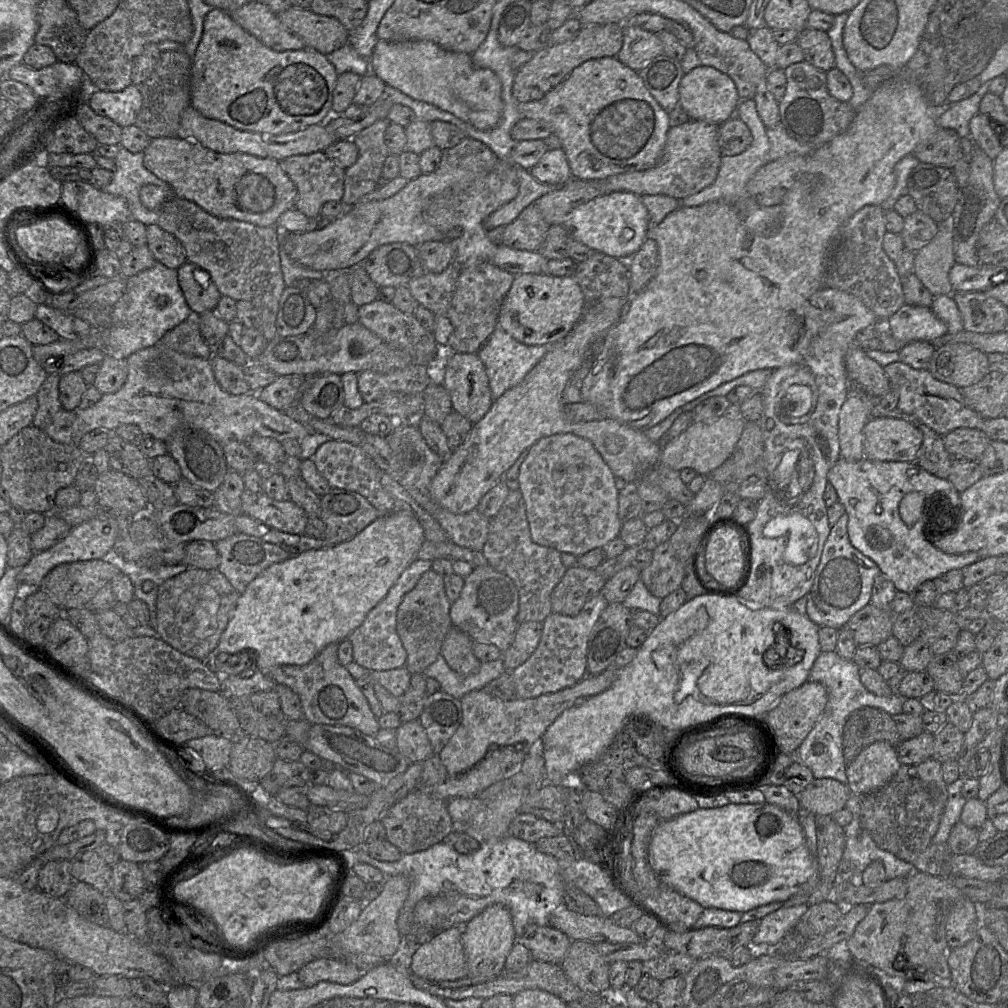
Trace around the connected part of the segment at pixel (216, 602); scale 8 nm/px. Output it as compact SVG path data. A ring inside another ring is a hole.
M189 567L168 579L158 591L157 632L160 638L179 652L205 660L217 647L237 605L240 594L218 569Z

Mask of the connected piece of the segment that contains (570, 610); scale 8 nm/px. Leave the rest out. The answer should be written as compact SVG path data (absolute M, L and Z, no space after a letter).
M579 565L568 568L552 591L552 612L576 616L592 597L600 593L606 581L595 569Z

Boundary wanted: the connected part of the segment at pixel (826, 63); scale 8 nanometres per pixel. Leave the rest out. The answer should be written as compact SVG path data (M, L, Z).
M806 26L799 32L796 41L804 53L805 61L825 72L835 67L835 56L826 31Z

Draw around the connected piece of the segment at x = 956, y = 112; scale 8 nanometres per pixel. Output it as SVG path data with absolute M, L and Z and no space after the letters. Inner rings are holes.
M987 85L981 88L970 97L956 103L947 104L943 109L938 110L938 128L954 129L960 138L970 137L969 122L972 117L979 114L981 99L987 92Z

